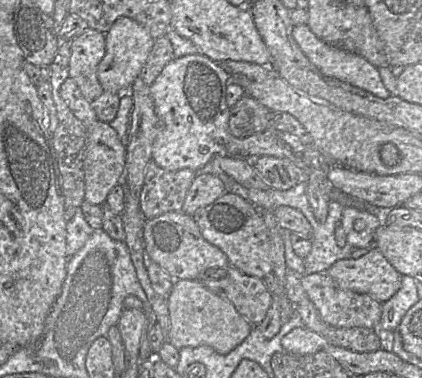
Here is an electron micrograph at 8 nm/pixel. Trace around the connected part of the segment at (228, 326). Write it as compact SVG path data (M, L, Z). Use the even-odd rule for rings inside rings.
M175 280L168 299L170 330L168 339L178 350L184 347L209 346L221 355L228 354L240 345L250 334L252 324L235 309L234 305L208 290L199 280Z

